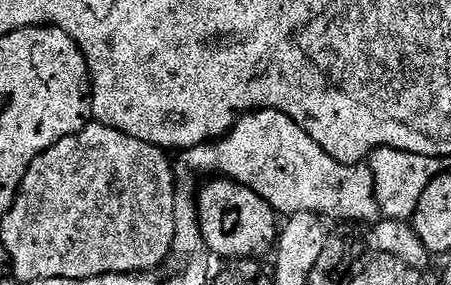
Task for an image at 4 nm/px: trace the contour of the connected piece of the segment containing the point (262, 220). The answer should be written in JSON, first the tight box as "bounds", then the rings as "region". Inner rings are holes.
{"bounds":[197,179,277,257],"region":[[[211,179],[198,190],[197,206],[203,242],[208,250],[219,249],[219,253],[249,253],[256,257],[270,241],[277,241],[277,214],[269,203],[259,201],[259,195],[249,187],[239,185],[236,181]]]}

